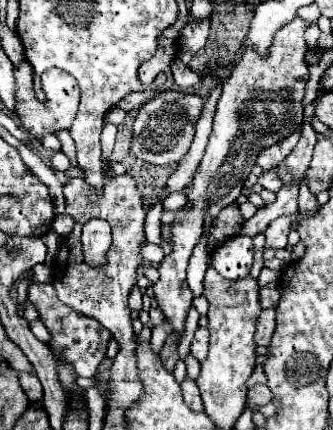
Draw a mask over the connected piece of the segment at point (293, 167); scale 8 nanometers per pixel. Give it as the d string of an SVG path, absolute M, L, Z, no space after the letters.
M315 101L305 107L305 123L301 125L299 143L293 147L293 151L287 155L287 159L275 169L277 175L283 179L283 183L291 181L293 177L297 177L301 181L307 167L309 167L311 153L313 153L313 147L317 143L317 133L315 133L313 125L311 125L313 115L315 115Z

